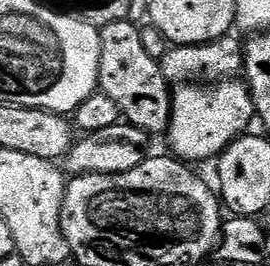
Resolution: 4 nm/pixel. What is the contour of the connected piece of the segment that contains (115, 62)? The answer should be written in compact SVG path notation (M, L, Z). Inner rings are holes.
M128 20L109 22L102 25L100 31L101 55L97 77L100 93L111 96L111 100L119 104L121 117L129 125L137 126L149 136L164 135L172 116L171 83L161 71L160 61L147 56L138 23Z

